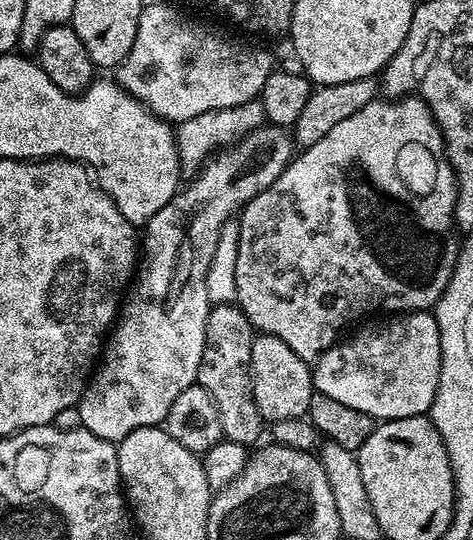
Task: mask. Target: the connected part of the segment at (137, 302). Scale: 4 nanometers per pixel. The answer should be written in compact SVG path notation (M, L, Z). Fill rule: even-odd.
M263 125L256 128L255 131L245 135L243 139L239 139L237 143L219 150L210 156L205 163L201 164L198 176L191 181L190 184L183 186L177 195L172 197L172 201L168 201L168 205L164 205L164 209L160 209L160 213L156 213L156 217L152 217L144 225L144 231L140 239L140 266L136 271L136 278L133 280L132 286L129 288L128 294L123 298L120 304L117 320L102 348L101 356L91 374L90 382L86 385L86 390L82 393L82 398L76 404L76 412L78 411L78 419L85 430L90 431L96 437L101 439L109 439L111 441L120 441L124 437L128 437L128 433L132 433L141 427L156 427L165 420L168 409L172 409L172 401L176 401L176 397L180 397L180 393L184 393L184 389L188 389L194 384L198 377L200 369L200 361L204 353L204 341L206 340L206 326L208 325L208 313L212 306L208 297L208 285L206 278L208 277L208 265L212 261L212 257L216 253L216 241L222 232L222 226L228 222L230 210L241 209L246 206L246 202L252 197L256 197L260 193L264 193L264 189L268 189L268 185L272 185L272 181L276 181L276 177L280 177L280 173L284 173L284 169L290 164L292 156L295 154L296 144L292 138L291 132L284 127L276 127L273 125Z

